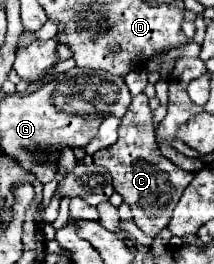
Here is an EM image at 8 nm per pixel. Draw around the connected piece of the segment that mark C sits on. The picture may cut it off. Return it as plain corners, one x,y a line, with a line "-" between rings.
145,94
132,97
127,114
121,118
119,140
113,146
95,152
93,162
111,174
115,192
121,194
133,210
133,222
149,236
155,236
167,226
183,190
193,180
193,172
175,166
161,154
155,142
155,124
149,98

